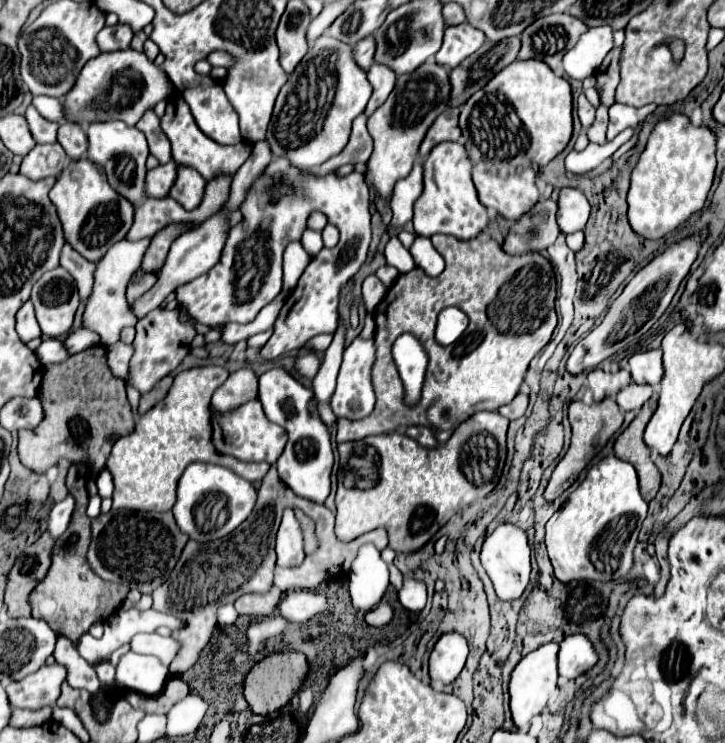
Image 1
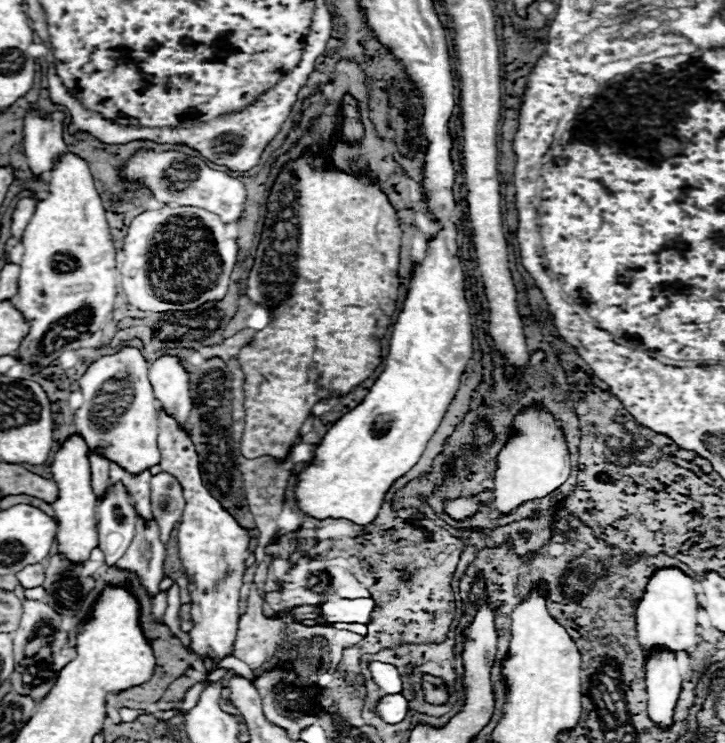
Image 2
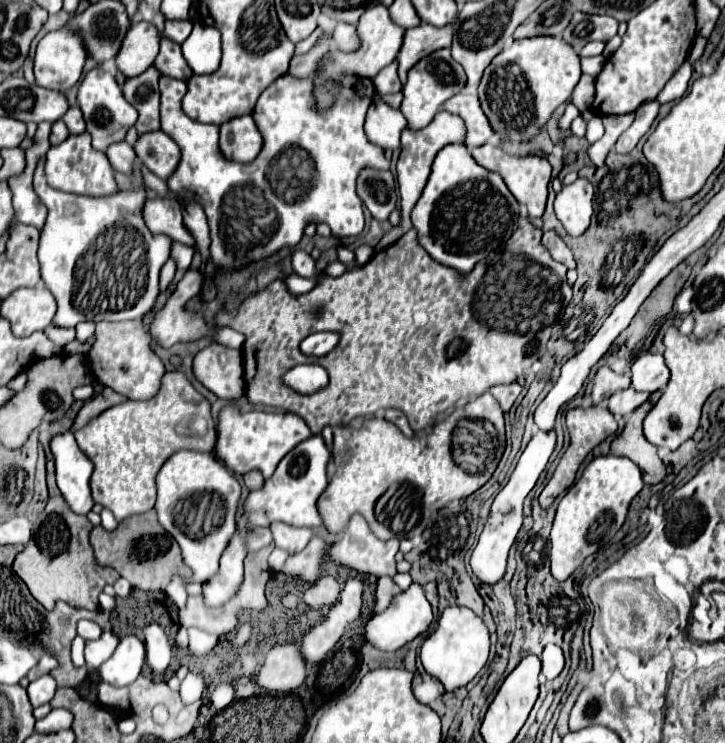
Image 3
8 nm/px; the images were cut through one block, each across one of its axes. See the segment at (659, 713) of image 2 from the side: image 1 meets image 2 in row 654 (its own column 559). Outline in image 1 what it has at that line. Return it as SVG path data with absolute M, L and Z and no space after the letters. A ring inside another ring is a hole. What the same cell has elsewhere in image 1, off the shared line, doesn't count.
M572 634L560 642L558 674L564 678L578 678L590 670L598 660L594 646L584 634Z

